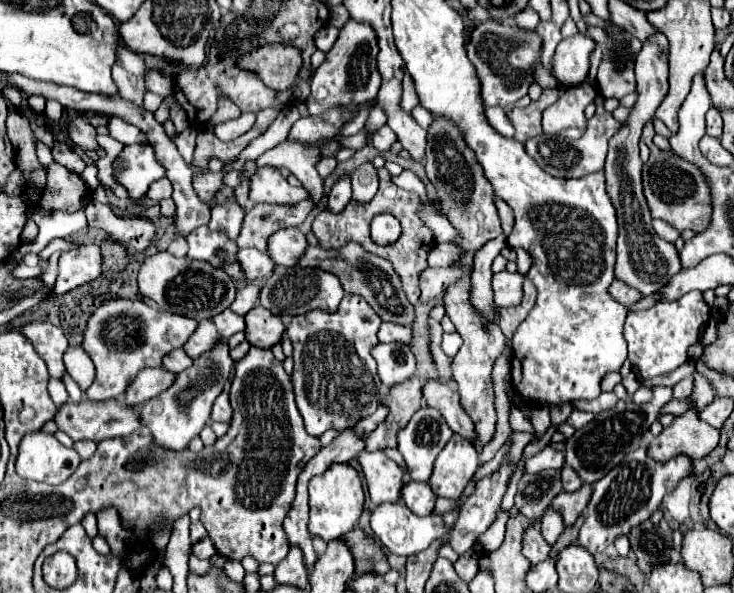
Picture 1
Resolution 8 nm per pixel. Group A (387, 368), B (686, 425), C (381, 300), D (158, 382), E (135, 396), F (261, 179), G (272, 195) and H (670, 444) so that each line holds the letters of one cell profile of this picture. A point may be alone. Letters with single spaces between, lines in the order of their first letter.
A
B H
C
D E
F G

